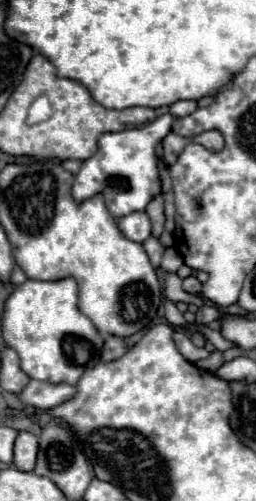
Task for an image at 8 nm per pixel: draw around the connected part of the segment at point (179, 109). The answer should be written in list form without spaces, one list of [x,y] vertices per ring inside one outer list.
[[[176,101],[172,107],[170,107],[170,113],[174,117],[186,117],[190,113],[194,113],[196,109],[196,101]]]

